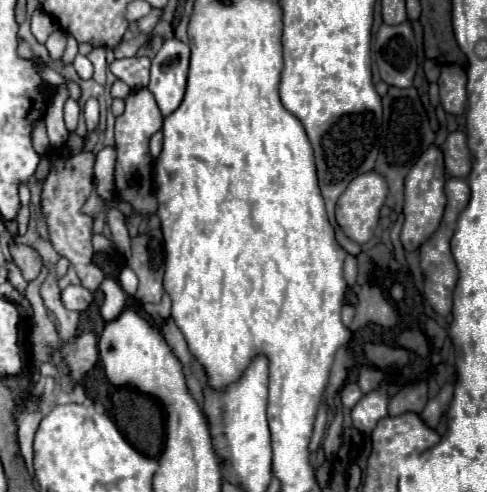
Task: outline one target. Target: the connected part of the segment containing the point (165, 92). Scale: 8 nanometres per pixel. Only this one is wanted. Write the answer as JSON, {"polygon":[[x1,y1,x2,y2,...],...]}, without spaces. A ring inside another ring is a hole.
{"polygon":[[170,38,152,60,148,90,154,94,162,116,170,116,182,102,188,76,188,44]]}

